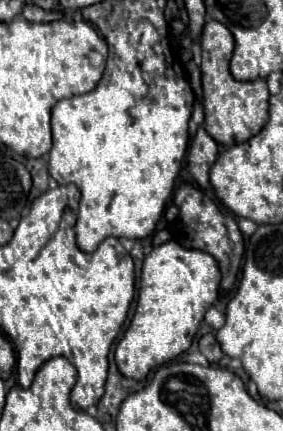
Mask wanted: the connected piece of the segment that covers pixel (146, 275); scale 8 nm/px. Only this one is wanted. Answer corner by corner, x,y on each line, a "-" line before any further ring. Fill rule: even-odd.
175,240
155,246
143,262
135,316
115,348
119,372
145,380
155,366
183,354
191,346
207,308
217,300
219,280
219,264
211,254
183,248

